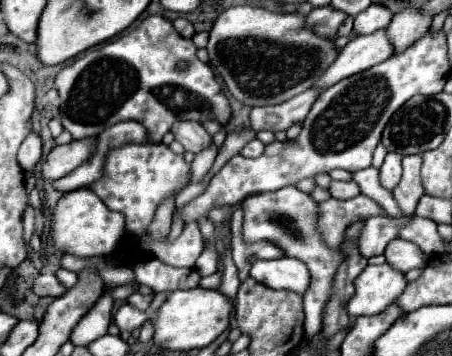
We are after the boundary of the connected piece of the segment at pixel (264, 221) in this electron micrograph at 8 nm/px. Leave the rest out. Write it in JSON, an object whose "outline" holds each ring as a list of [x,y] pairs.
{"outline":[[[286,186],[276,192],[250,196],[246,202],[242,202],[242,206],[244,206],[244,238],[248,242],[270,240],[278,244],[286,252],[286,256],[294,256],[308,266],[312,278],[303,296],[303,305],[306,310],[306,338],[314,336],[322,326],[322,314],[326,300],[330,298],[332,278],[338,268],[338,262],[342,260],[342,252],[338,248],[334,250],[328,248],[316,230],[316,202],[298,188]]]}

